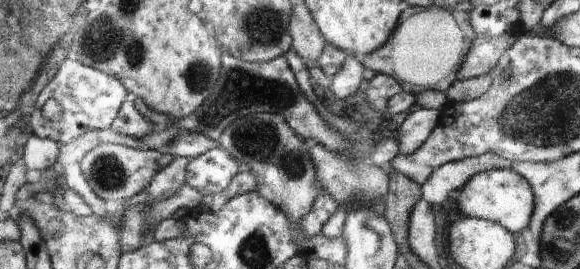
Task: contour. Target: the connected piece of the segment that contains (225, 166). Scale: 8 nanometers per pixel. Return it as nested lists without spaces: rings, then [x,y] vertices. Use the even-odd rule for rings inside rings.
[[[222,146],[190,159],[185,172],[186,183],[202,195],[225,191],[244,166]]]

